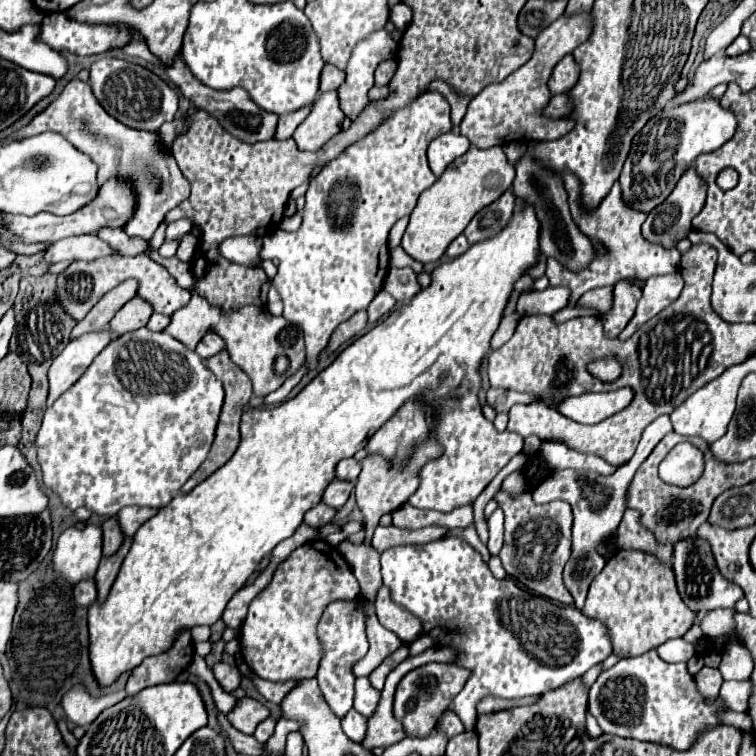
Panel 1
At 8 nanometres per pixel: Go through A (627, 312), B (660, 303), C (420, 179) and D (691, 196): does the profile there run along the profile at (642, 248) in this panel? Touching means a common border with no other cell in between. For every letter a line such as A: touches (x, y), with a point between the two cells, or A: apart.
A: touches (619, 280)
B: touches (661, 274)
C: apart
D: touches (649, 240)

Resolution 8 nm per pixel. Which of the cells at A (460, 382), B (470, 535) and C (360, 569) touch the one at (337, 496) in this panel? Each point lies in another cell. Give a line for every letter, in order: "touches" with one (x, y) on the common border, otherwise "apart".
A: touches (326, 488)
B: apart
C: apart

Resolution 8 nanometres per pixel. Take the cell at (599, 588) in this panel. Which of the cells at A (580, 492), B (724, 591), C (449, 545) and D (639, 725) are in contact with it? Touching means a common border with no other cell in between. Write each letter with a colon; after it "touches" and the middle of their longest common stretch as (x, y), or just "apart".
A: touches (590, 585)
B: touches (678, 589)
C: touches (604, 624)
D: touches (640, 654)

